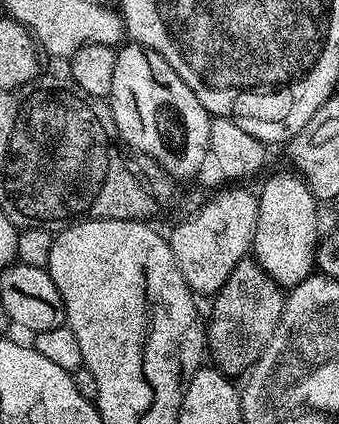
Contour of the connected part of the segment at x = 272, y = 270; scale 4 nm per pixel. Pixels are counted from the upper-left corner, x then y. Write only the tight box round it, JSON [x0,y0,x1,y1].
[251,169,319,289]

